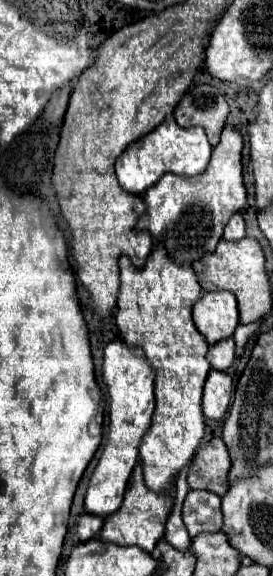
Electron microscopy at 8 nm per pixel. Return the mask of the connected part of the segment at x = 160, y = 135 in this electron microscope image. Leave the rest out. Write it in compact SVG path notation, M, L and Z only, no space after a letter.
M168 118L142 140L126 148L126 152L116 160L116 178L126 192L142 194L150 186L154 186L164 174L176 174L186 178L200 176L208 168L210 154L212 148L208 144L206 132L200 126L180 128L172 118Z

